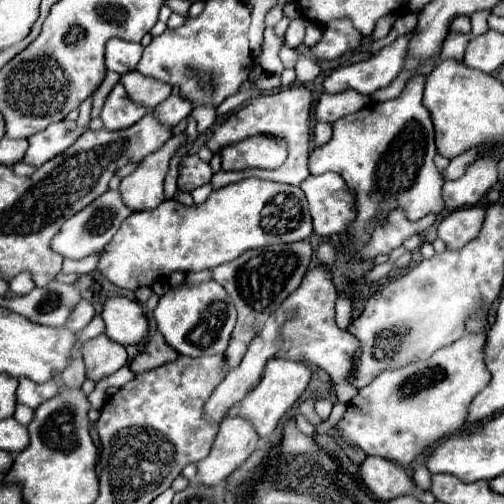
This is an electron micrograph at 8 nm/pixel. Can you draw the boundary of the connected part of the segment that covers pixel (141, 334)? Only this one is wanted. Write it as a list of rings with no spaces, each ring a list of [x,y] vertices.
[[[112,297],[104,303],[102,319],[106,323],[106,335],[124,347],[140,345],[150,337],[148,317],[138,301]]]

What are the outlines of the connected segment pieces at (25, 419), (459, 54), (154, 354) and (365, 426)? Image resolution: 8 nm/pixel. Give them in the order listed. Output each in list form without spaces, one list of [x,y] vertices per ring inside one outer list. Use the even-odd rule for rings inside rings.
[[[18,405],[14,419],[18,419],[18,423],[22,423],[22,425],[28,425],[34,419],[34,409],[30,409],[26,405]]]
[[[450,33],[442,45],[442,53],[440,53],[440,61],[446,59],[454,59],[454,61],[462,61],[464,59],[464,51],[468,45],[470,37],[468,35],[460,35],[460,33]]]
[[[156,331],[150,341],[148,341],[148,347],[130,363],[130,369],[134,373],[144,373],[144,371],[150,371],[150,369],[156,369],[164,363],[170,363],[178,357],[178,353],[174,349],[170,349],[170,345],[164,341],[164,337]]]
[[[466,333],[464,337],[454,341],[454,345],[438,349],[438,353],[434,353],[424,361],[416,361],[402,369],[380,373],[370,385],[358,389],[358,395],[348,403],[344,417],[336,425],[338,437],[346,445],[354,445],[362,449],[366,455],[378,455],[406,467],[420,453],[424,453],[426,447],[460,431],[466,423],[466,405],[470,405],[474,393],[478,393],[486,385],[486,381],[490,381],[490,373],[486,373],[484,353],[482,353],[484,337],[486,333],[478,333],[478,335]]]

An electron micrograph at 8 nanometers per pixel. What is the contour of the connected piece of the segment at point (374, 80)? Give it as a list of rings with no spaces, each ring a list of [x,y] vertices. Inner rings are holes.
[[[412,33],[398,37],[394,43],[386,45],[376,57],[348,67],[338,67],[332,75],[324,79],[324,93],[342,93],[346,89],[354,89],[358,93],[372,95],[374,91],[388,87],[404,69],[410,35]]]

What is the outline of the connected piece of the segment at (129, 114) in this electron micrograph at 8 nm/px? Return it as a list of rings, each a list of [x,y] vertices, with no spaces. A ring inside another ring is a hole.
[[[118,83],[112,89],[112,93],[108,95],[100,117],[104,121],[106,131],[118,131],[122,127],[130,127],[130,125],[138,123],[146,113],[148,113],[148,109],[140,107],[140,105],[134,105],[126,95],[124,85]]]

